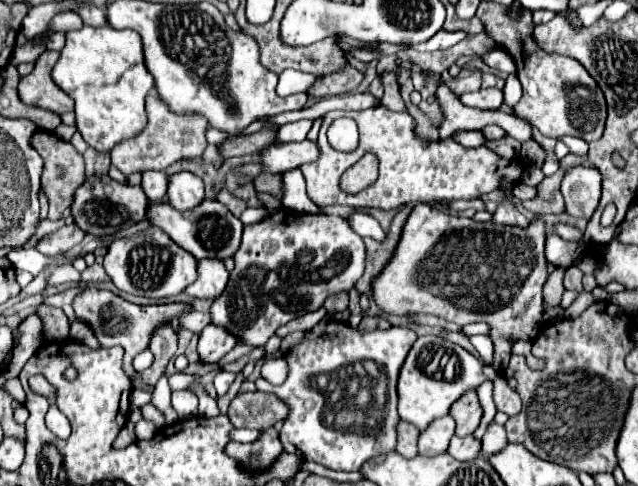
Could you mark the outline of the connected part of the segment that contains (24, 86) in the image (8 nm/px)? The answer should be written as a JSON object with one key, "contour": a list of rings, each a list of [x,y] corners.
{"contour":[[[45,50],[36,60],[32,74],[20,78],[18,94],[24,104],[64,114],[74,110],[74,100],[66,96],[64,90],[60,90],[51,78],[56,60],[58,51]]]}

